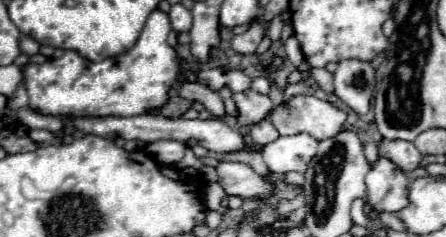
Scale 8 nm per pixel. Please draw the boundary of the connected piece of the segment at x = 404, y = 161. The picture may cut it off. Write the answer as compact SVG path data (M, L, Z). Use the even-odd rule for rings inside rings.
M382 140L378 152L382 158L392 160L404 172L416 170L422 160L422 154L416 150L416 146L406 140Z

